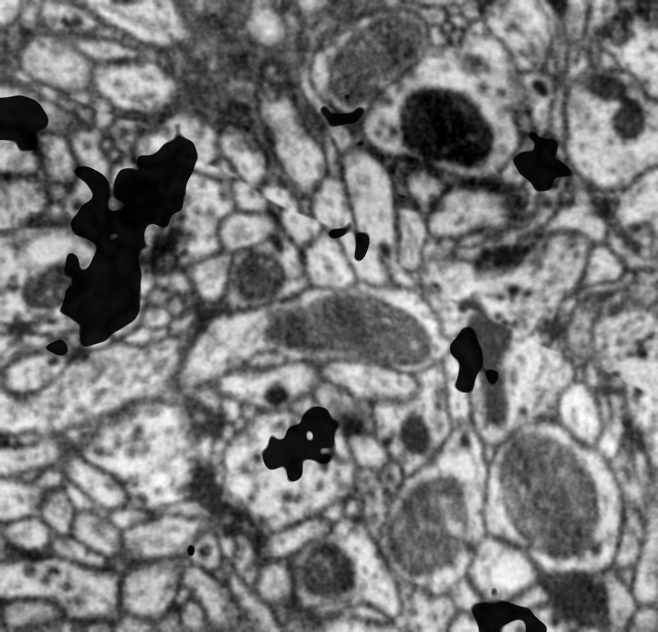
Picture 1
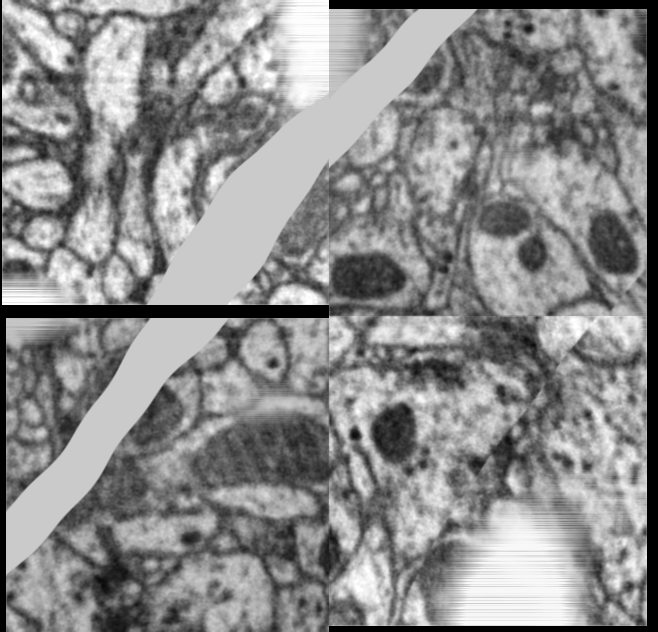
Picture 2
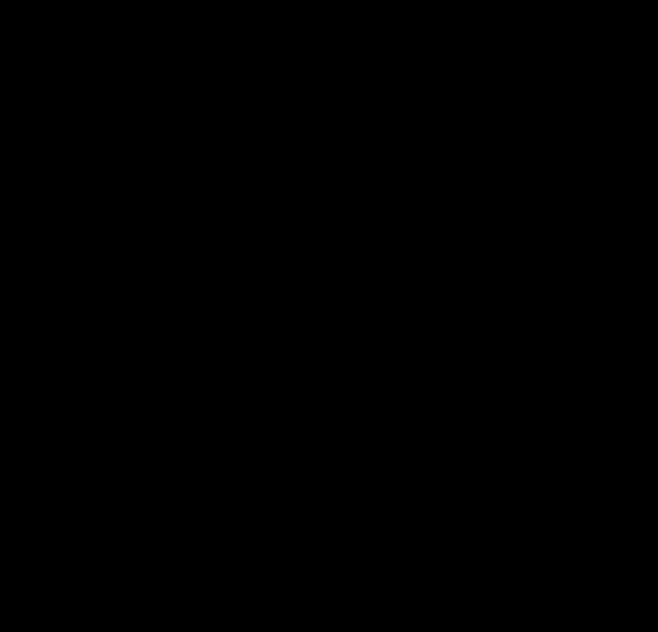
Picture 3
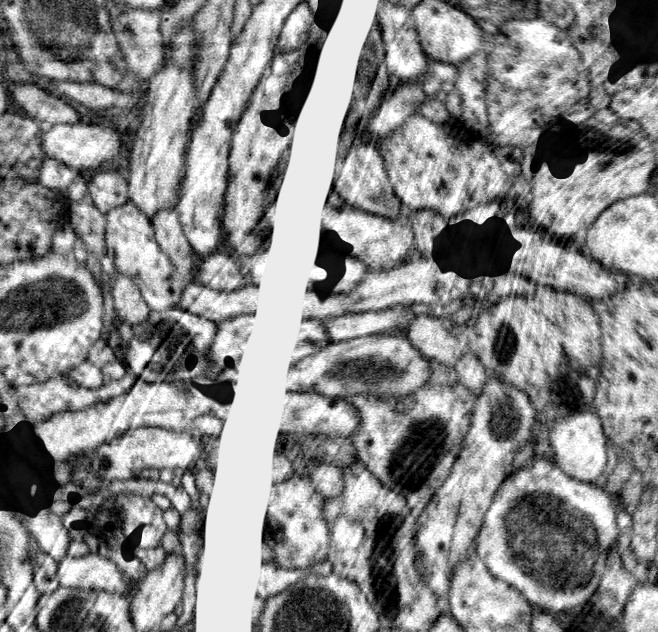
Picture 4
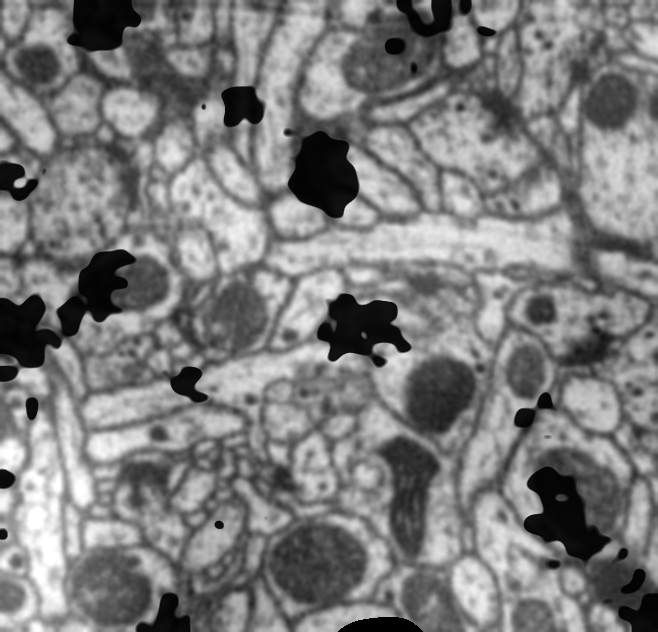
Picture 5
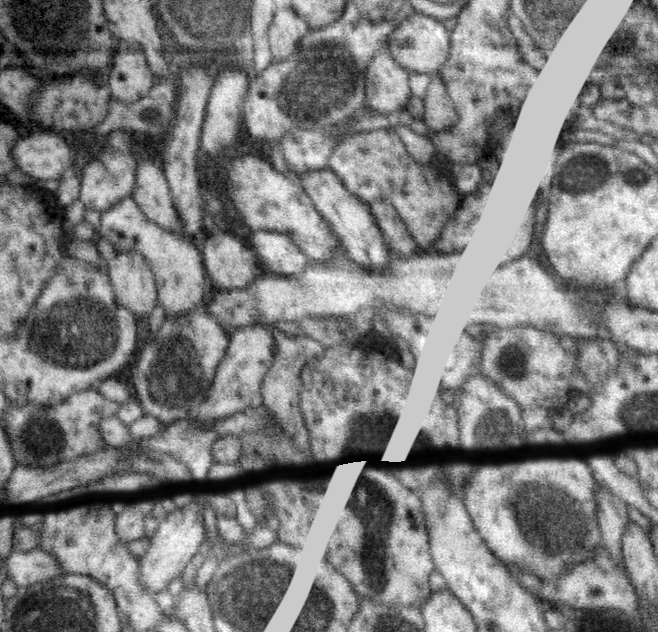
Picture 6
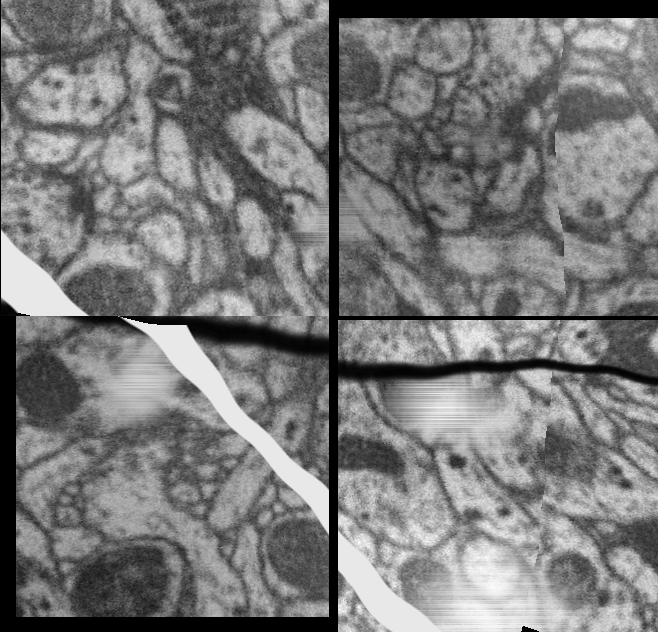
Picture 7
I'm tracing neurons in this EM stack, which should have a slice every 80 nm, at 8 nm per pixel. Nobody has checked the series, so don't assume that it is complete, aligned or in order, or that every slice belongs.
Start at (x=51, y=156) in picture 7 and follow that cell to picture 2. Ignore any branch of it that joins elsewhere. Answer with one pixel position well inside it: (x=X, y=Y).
(x=49, y=184)

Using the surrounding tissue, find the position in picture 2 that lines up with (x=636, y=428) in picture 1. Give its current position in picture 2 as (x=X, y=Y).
(x=586, y=548)

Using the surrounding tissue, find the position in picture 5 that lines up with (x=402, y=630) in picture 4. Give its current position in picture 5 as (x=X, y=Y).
(x=426, y=570)

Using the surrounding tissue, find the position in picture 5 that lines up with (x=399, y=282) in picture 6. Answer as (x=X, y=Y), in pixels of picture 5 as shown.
(x=464, y=239)

